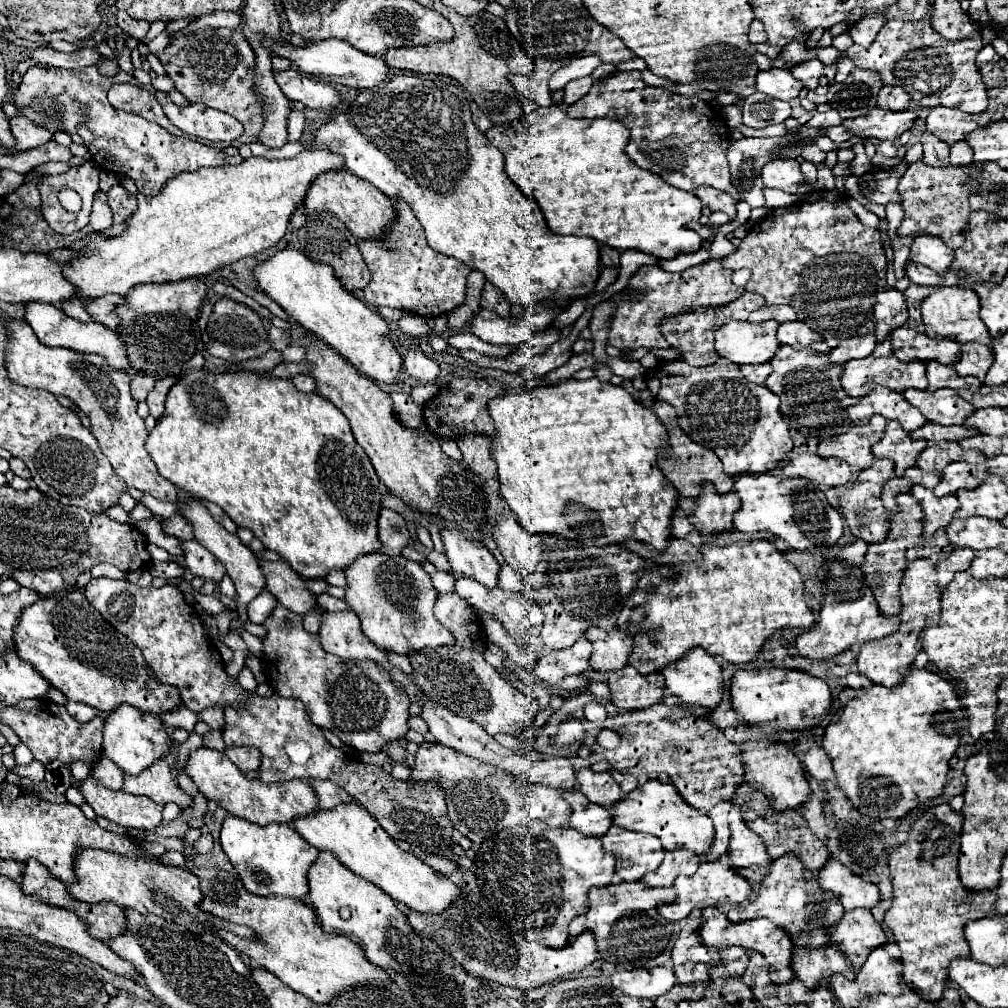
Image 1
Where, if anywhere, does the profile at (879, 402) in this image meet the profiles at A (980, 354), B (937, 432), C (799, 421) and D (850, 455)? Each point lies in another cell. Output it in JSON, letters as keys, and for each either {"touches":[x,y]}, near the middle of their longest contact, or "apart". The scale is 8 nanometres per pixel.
{"A":"apart","B":{"touches":[919,427]},"C":{"touches":[849,407]},"D":{"touches":[870,418]}}

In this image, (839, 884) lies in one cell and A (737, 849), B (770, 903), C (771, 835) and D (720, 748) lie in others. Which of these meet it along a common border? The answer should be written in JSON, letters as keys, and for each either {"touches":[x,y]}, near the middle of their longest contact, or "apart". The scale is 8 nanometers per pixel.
{"A":"apart","B":{"touches":[830,892]},"C":{"touches":[824,866]},"D":"apart"}

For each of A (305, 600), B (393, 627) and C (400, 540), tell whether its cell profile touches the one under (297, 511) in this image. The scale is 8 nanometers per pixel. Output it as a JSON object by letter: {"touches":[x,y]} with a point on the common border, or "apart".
{"A":{"touches":[293,569]},"B":{"touches":[360,556]},"C":{"touches":[377,530]}}

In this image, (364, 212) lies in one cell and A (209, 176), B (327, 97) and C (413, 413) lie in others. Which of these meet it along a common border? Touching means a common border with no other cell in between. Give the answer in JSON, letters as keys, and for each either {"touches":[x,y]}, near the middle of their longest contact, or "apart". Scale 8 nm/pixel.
{"A":{"touches":[315,179]},"B":"apart","C":"apart"}

